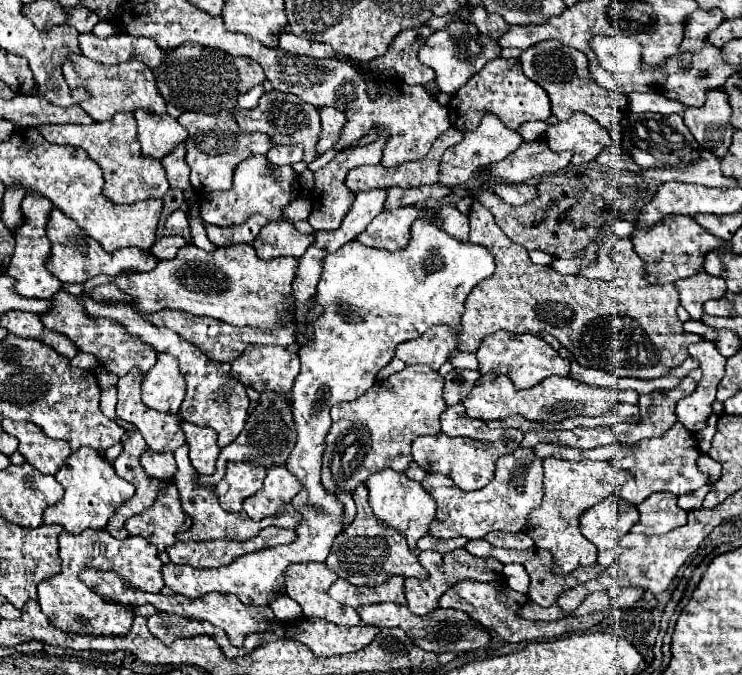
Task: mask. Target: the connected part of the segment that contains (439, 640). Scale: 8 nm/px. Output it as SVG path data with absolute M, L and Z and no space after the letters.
M376 603L376 605L360 605L358 613L362 617L364 625L376 625L376 627L400 627L406 631L406 635L424 651L436 651L436 653L468 653L476 649L484 649L490 645L490 631L480 629L480 625L474 623L474 619L458 609L436 609L426 615L414 615L408 611L408 607L398 607L392 603Z

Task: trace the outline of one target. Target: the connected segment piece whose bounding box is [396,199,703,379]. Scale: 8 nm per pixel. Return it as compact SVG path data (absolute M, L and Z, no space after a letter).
M474 199L470 219L470 241L486 245L492 249L496 257L496 273L484 279L480 285L472 289L464 303L464 313L460 317L458 327L450 325L434 325L422 337L404 341L396 347L396 357L402 359L406 365L424 363L432 369L440 369L452 351L466 351L476 353L482 341L496 333L496 331L510 331L510 333L552 333L562 347L566 347L580 365L604 369L606 373L616 373L616 377L634 377L634 379L656 379L668 369L680 365L688 357L688 346L703 339L696 335L686 333L682 329L682 321L676 315L676 307L680 303L674 285L650 285L642 279L644 265L636 255L630 239L618 239L612 245L610 257L618 263L618 271L610 281L594 281L584 279L578 275L560 275L550 265L536 265L530 261L528 251L514 243L494 221L492 213L484 209L484 205Z

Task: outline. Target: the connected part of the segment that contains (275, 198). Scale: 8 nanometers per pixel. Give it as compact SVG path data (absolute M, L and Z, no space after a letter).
M254 155L242 161L234 171L234 185L228 191L212 191L200 201L200 217L210 225L240 225L252 213L264 215L268 221L284 221L284 209L302 193L300 177L290 167L272 167L264 155Z

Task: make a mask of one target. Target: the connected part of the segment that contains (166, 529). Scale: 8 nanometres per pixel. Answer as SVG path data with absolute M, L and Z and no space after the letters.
M170 487L156 499L152 509L130 517L124 527L130 535L144 537L148 543L156 545L158 551L164 551L168 545L172 545L172 541L176 541L176 533L188 531L192 527L192 517L184 513L178 489Z

